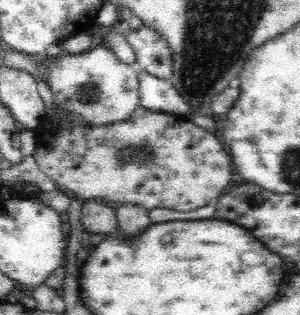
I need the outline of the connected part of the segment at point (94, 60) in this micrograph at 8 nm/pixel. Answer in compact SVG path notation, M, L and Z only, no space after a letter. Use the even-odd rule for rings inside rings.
M101 41L82 54L63 53L54 58L46 58L46 61L50 71L48 86L54 103L74 115L80 115L87 123L98 125L129 119L140 105L140 70L121 63Z

